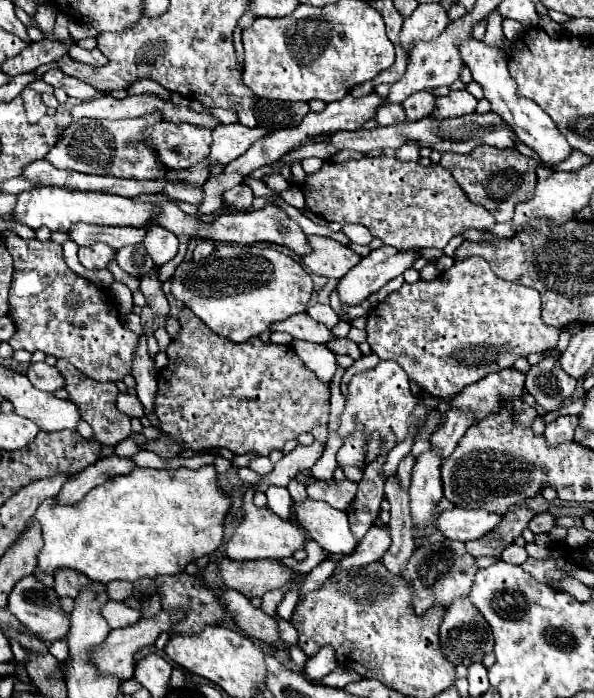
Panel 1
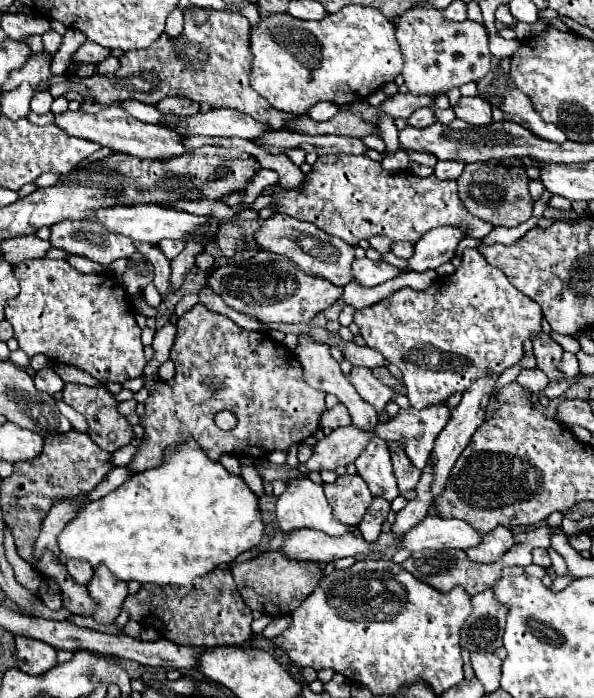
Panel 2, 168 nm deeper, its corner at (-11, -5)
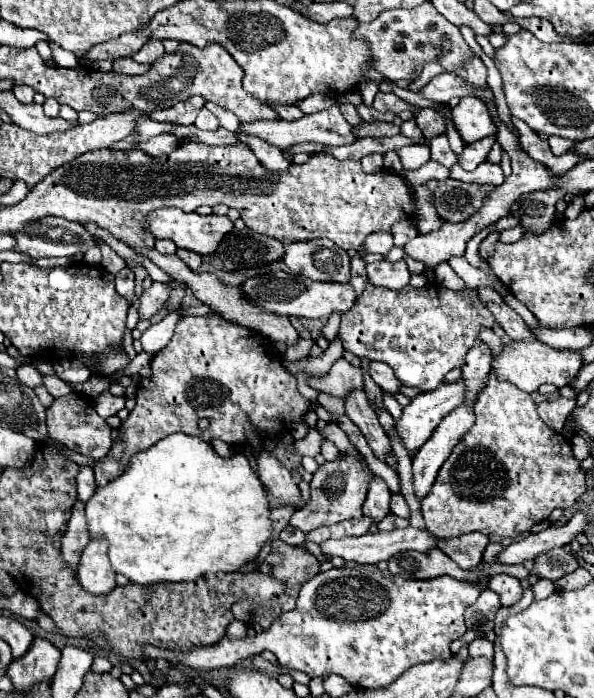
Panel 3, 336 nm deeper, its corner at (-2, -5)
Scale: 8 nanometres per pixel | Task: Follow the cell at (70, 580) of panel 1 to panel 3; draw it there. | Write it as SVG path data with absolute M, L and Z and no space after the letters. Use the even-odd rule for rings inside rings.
M76 503L72 509L72 517L62 537L62 559L68 561L70 569L78 567L80 553L88 545L88 527L84 519L84 503Z

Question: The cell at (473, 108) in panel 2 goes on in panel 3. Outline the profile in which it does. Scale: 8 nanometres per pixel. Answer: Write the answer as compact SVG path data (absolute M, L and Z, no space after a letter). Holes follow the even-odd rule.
M466 97L452 107L452 119L466 143L474 143L496 133L496 125L492 123L486 105L478 97Z

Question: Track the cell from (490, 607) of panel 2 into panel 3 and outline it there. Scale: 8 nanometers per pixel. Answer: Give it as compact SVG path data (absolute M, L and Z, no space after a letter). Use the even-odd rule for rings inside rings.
M484 589L476 603L472 603L464 613L466 627L476 631L478 637L486 637L486 633L494 629L494 617L500 607L500 595L492 589Z

